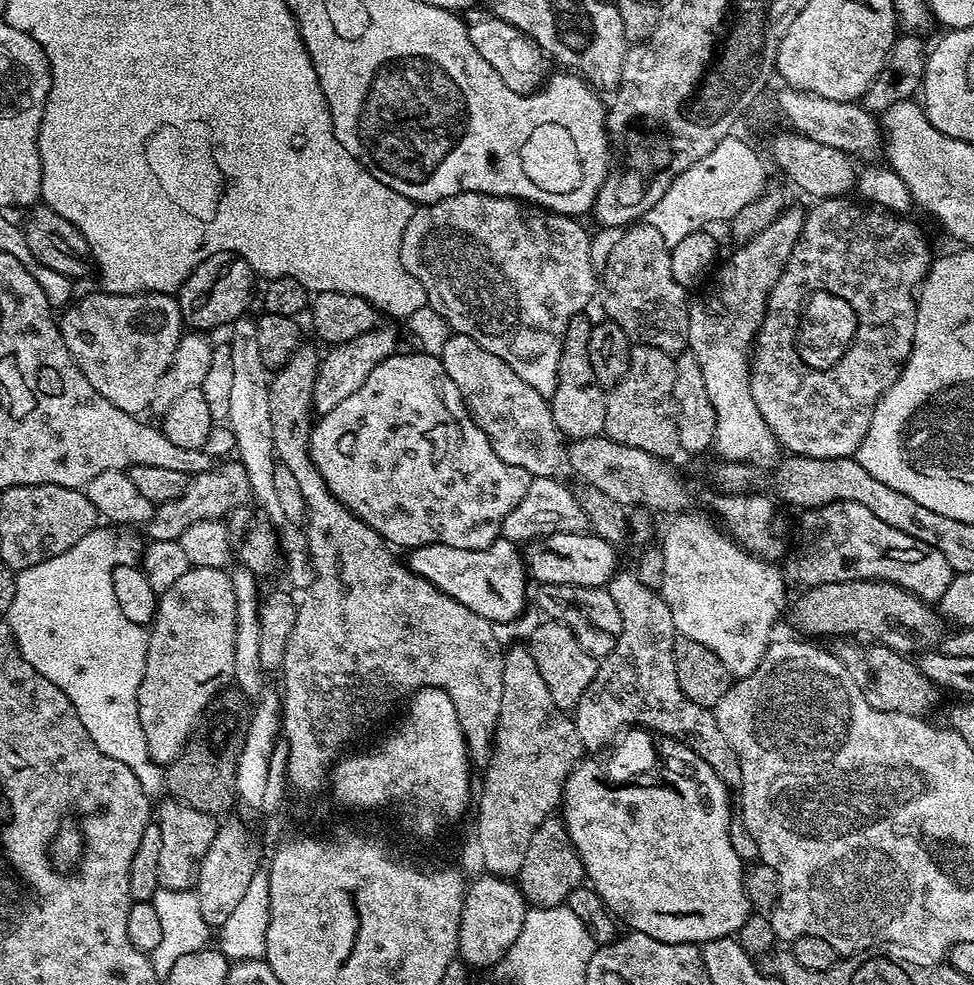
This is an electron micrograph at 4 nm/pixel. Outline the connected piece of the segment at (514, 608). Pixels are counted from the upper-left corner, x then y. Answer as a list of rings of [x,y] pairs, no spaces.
[[[498,539],[482,550],[427,544],[411,549],[407,556],[409,570],[429,580],[462,606],[474,610],[474,614],[482,614],[482,618],[492,621],[493,625],[508,624],[524,612],[524,599],[530,596],[530,580],[526,575],[521,549],[510,540]]]

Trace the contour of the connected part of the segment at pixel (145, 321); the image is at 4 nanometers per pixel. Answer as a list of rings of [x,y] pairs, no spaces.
[[[103,290],[92,292],[80,301],[69,303],[63,309],[64,317],[59,317],[60,333],[78,362],[82,374],[118,410],[133,414],[144,414],[149,411],[154,386],[170,366],[172,355],[179,346],[182,333],[185,331],[184,315],[180,313],[180,301],[175,295],[167,292],[135,292],[134,294],[111,295]]]

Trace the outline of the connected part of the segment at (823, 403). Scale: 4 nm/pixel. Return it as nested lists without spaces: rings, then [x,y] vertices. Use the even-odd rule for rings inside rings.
[[[825,199],[822,204],[824,212],[816,212],[813,216],[811,213],[810,218],[805,219],[805,224],[810,227],[808,236],[814,238],[810,246],[814,248],[796,248],[790,254],[784,273],[768,296],[768,312],[764,315],[764,325],[752,350],[750,394],[754,394],[754,406],[758,406],[758,414],[766,418],[766,426],[770,426],[777,445],[793,456],[819,460],[842,458],[852,456],[859,448],[868,432],[877,402],[884,397],[886,390],[890,390],[890,386],[894,386],[908,355],[912,353],[917,292],[934,259],[934,253],[928,249],[927,238],[916,225],[904,220],[908,218],[864,202],[851,204],[850,200]],[[818,291],[840,295],[853,307],[857,316],[856,336],[840,356],[837,362],[840,368],[836,368],[836,372],[824,370],[824,376],[816,376],[816,369],[808,368],[797,352],[801,309],[806,299]]]

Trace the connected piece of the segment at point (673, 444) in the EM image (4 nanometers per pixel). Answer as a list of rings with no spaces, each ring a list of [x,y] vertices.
[[[633,343],[630,366],[622,378],[607,393],[606,422],[603,435],[622,446],[634,446],[646,450],[646,454],[672,458],[681,451],[678,442],[678,422],[672,402],[674,394],[675,359],[669,353],[654,346]]]

